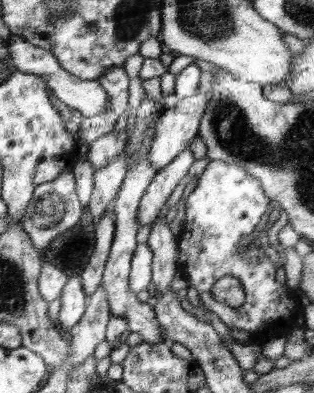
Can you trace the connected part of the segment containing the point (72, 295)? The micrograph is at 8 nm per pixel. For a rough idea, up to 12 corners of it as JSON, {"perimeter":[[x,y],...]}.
{"perimeter":[[79,276],[69,278],[61,294],[57,322],[69,332],[86,309]]}

